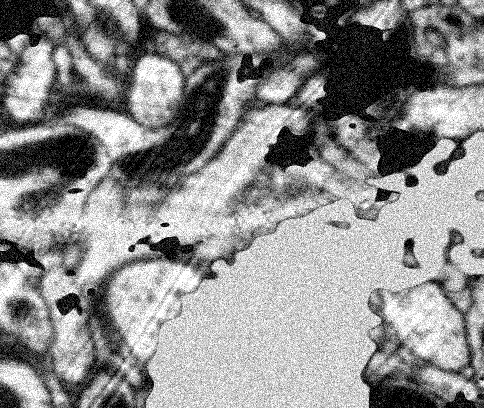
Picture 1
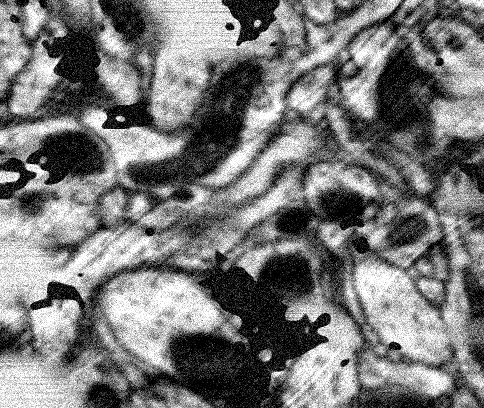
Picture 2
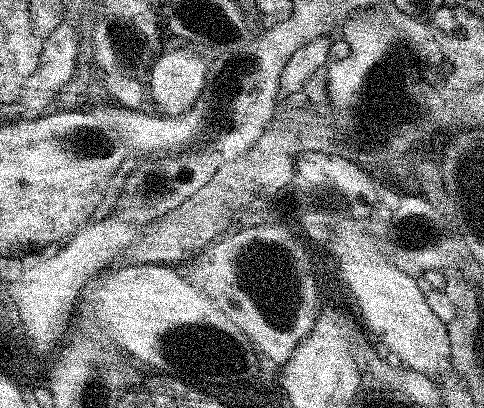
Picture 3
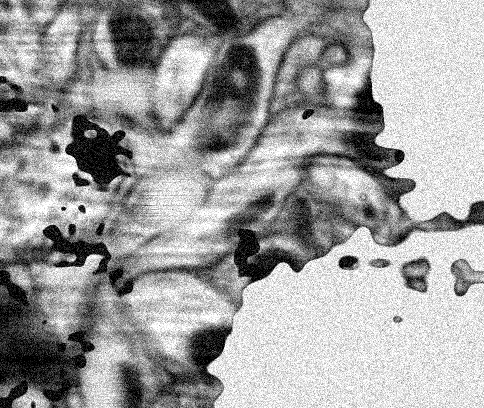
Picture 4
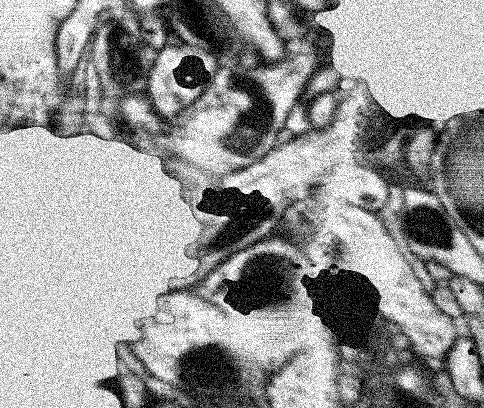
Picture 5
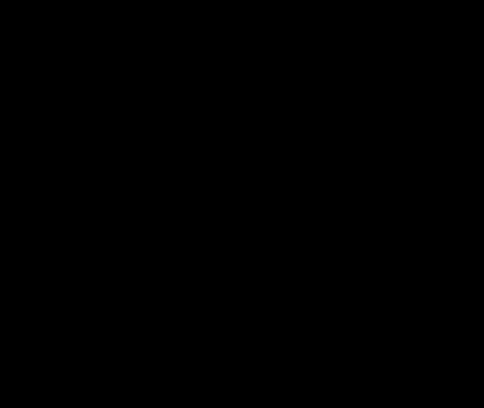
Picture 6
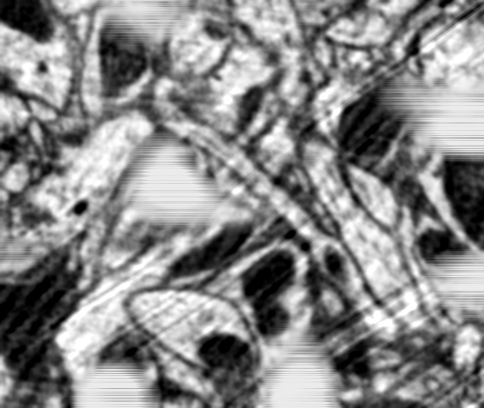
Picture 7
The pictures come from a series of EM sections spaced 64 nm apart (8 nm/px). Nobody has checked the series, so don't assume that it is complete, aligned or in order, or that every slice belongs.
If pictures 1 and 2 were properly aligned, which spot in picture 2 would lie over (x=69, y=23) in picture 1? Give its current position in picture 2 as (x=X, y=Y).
(x=85, y=17)

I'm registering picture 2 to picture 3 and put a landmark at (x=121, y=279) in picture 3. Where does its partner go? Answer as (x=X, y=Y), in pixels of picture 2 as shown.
(x=140, y=282)

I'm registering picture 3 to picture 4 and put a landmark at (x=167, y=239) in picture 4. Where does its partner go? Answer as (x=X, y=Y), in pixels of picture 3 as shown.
(x=159, y=225)

